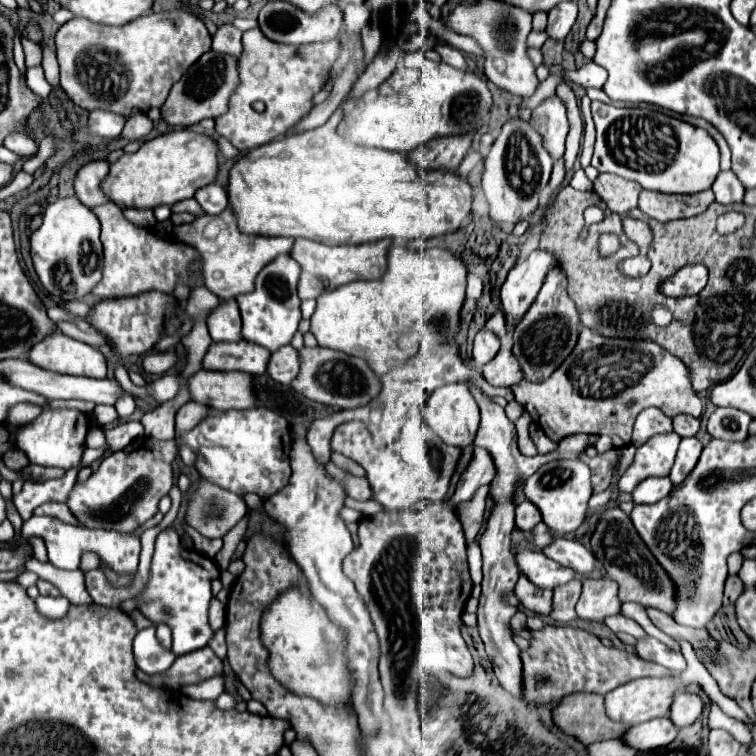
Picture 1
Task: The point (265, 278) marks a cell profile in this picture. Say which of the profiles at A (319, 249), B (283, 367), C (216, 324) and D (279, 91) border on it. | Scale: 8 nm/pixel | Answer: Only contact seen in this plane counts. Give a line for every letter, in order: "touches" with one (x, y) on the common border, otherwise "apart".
A: touches (298, 277)
B: touches (280, 347)
C: touches (240, 318)
D: apart

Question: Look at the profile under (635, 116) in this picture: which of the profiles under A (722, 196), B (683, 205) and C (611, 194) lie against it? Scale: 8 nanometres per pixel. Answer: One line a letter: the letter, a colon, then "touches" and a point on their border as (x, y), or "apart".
A: touches (715, 180)
B: touches (675, 193)
C: touches (624, 178)

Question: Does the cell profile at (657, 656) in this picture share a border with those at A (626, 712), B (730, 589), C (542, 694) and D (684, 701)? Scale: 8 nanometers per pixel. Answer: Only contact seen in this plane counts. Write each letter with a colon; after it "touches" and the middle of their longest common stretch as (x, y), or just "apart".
A: touches (684, 660)
B: apart
C: touches (655, 663)
D: apart

